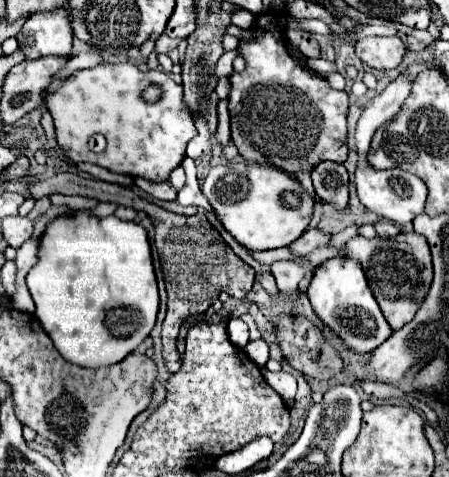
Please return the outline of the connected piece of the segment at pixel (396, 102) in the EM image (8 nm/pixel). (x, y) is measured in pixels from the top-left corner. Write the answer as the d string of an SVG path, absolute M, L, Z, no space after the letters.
M406 75L396 77L382 93L370 99L370 103L364 107L356 131L354 131L354 141L356 141L356 153L360 159L366 159L370 143L374 133L378 131L380 125L390 121L402 107L404 99L410 95L410 79Z

